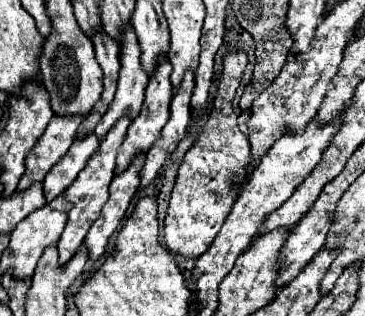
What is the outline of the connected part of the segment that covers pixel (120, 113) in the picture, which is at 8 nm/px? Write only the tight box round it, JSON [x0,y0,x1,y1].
[95,26,149,140]

